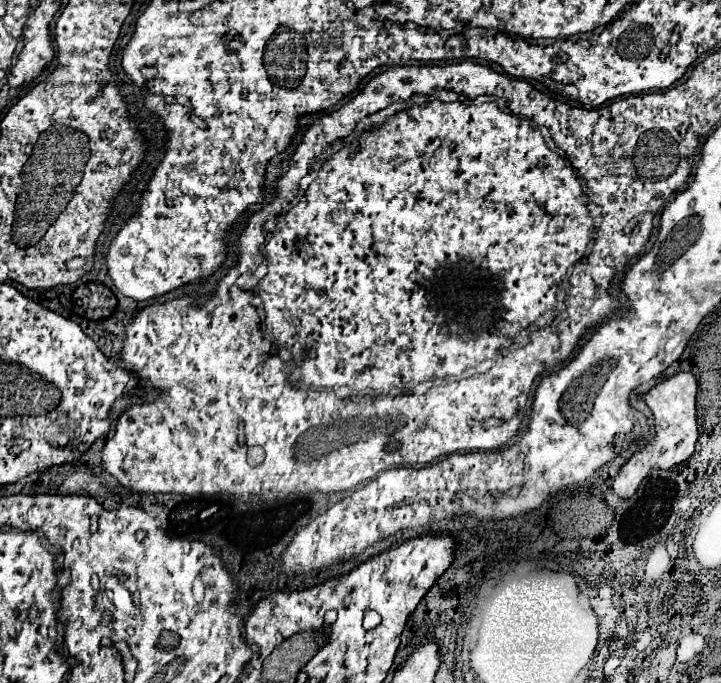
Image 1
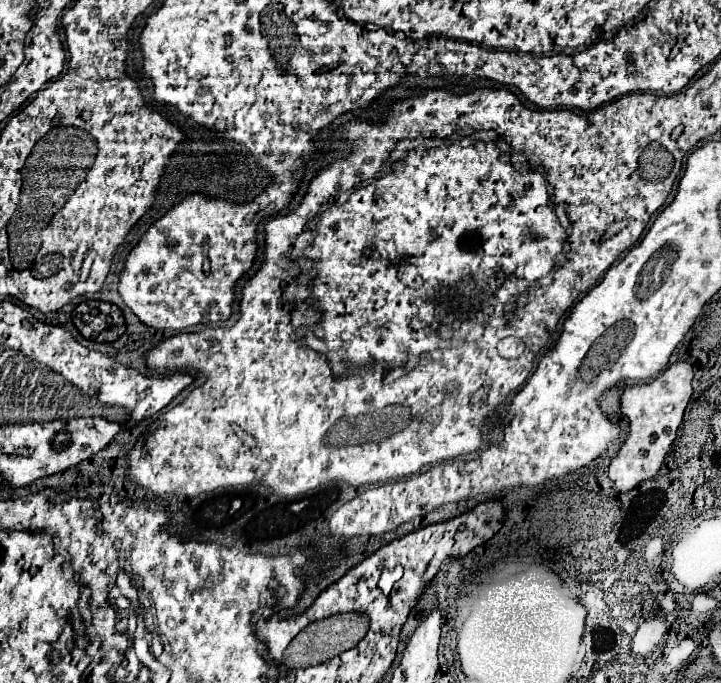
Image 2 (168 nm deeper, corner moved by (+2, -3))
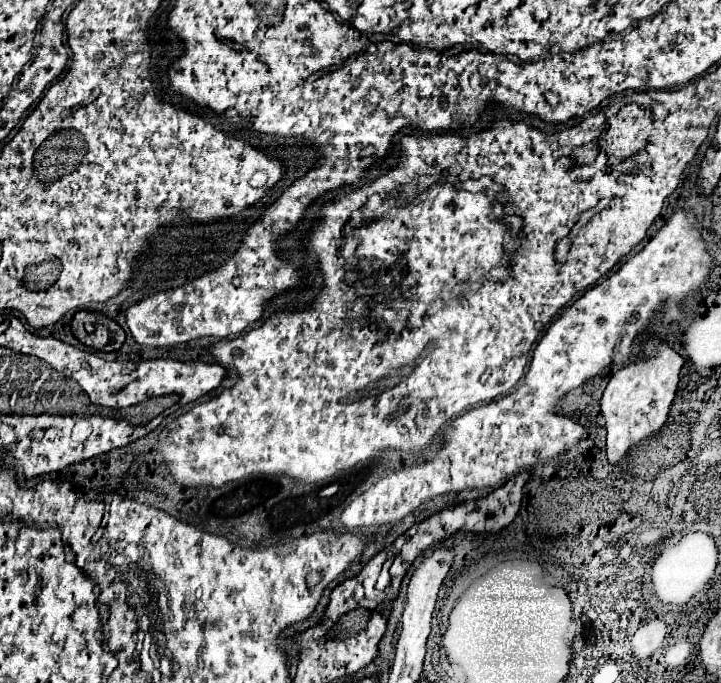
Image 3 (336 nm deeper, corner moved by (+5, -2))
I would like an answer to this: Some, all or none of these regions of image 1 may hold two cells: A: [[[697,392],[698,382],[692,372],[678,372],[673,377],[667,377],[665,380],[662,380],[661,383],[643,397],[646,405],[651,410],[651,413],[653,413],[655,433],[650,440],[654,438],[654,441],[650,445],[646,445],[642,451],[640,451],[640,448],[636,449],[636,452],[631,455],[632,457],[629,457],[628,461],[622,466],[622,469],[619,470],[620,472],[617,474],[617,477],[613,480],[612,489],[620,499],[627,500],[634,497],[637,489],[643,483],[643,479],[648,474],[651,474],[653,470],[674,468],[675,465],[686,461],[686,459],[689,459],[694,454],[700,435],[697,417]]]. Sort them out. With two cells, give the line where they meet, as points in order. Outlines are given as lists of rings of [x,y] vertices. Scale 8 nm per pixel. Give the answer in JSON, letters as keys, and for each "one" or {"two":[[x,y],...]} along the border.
{"A":"one"}

